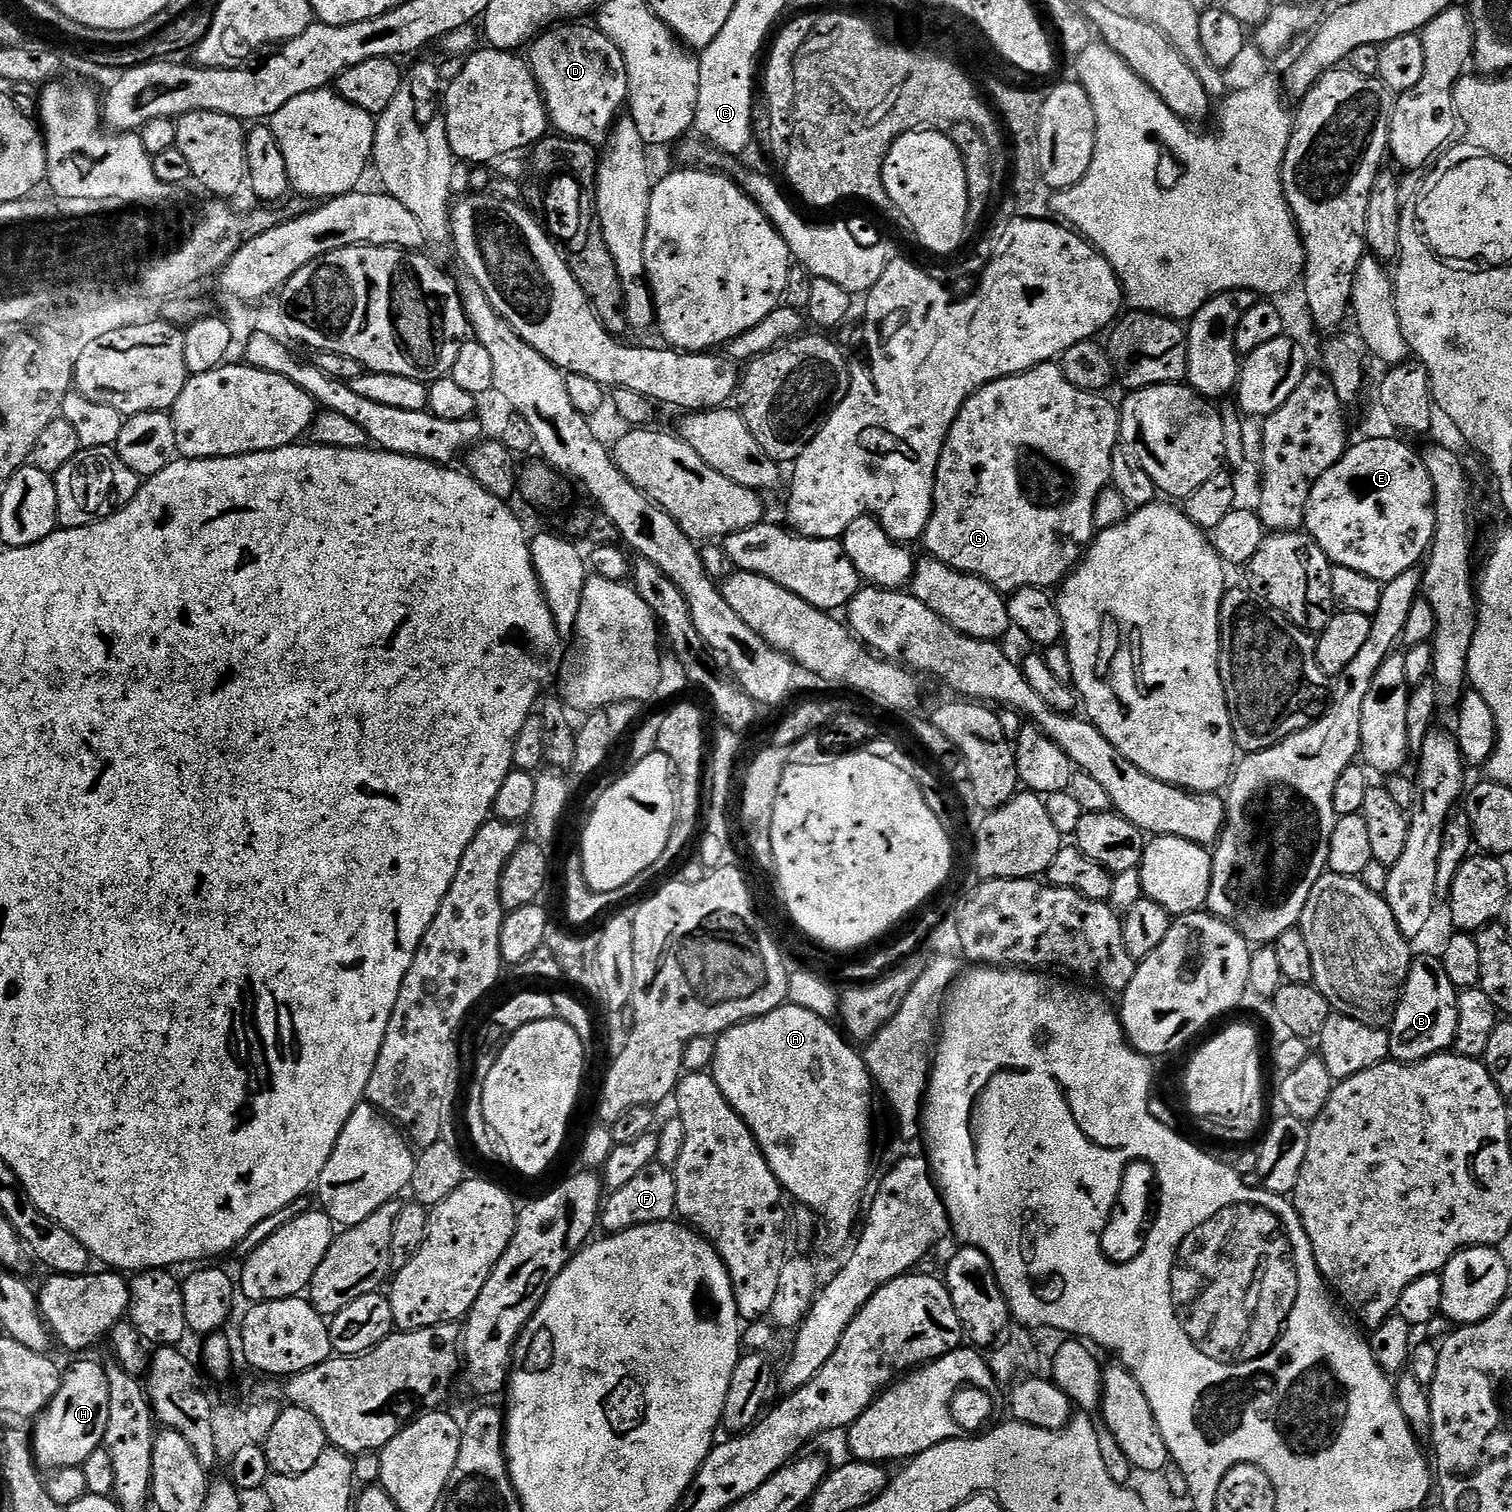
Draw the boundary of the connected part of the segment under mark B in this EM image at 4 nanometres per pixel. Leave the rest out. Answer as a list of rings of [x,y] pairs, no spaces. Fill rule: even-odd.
[[[1417,955],[1412,961],[1396,1011],[1392,1014],[1390,1056],[1401,1064],[1418,1064],[1421,1060],[1447,1053],[1455,1045],[1458,1030],[1458,989],[1450,982],[1446,966],[1439,955]]]

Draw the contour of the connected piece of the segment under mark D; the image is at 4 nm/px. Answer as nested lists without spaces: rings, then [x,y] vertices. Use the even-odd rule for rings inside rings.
[[[563,22],[541,32],[526,52],[528,66],[532,70],[532,77],[540,88],[540,96],[548,111],[548,123],[564,136],[569,136],[572,142],[603,145],[609,131],[621,115],[622,109],[628,103],[626,62],[622,54],[600,29],[586,22]]]

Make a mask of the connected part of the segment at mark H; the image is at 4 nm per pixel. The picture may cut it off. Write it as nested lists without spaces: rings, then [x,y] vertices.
[[[84,1360],[76,1363],[68,1372],[67,1370],[61,1377],[58,1394],[48,1404],[47,1410],[42,1412],[35,1421],[36,1428],[32,1430],[32,1452],[36,1455],[36,1463],[41,1469],[44,1470],[55,1470],[57,1468],[78,1468],[89,1463],[101,1451],[103,1447],[106,1430],[108,1430],[108,1422],[110,1420],[110,1392],[108,1386],[108,1378],[106,1374],[105,1365],[103,1363],[98,1364],[92,1360]]]

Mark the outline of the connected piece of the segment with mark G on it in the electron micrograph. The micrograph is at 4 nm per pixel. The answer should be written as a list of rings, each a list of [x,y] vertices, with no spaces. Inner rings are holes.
[[[1056,362],[1040,364],[1017,376],[1007,376],[979,388],[961,406],[960,413],[944,440],[944,449],[940,452],[940,461],[936,467],[936,485],[932,495],[932,517],[929,518],[929,524],[922,537],[922,544],[928,547],[927,555],[933,560],[941,560],[946,566],[959,572],[980,576],[1002,594],[1011,594],[1020,588],[1048,590],[1051,589],[1051,584],[1059,585],[1080,563],[1097,533],[1094,526],[1094,502],[1098,502],[1098,494],[1102,489],[1109,487],[1112,478],[1112,456],[1120,438],[1120,413],[1117,405],[1112,405],[1108,398],[1099,392],[1087,392],[1078,390],[1078,386],[1070,386],[1059,363]]]

